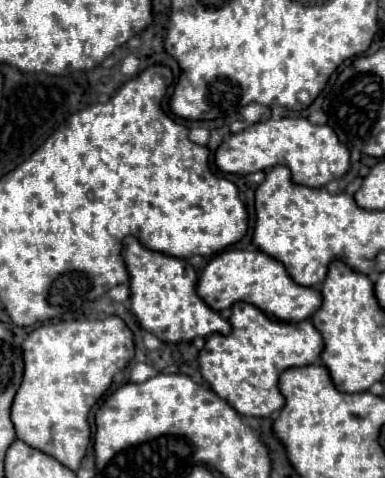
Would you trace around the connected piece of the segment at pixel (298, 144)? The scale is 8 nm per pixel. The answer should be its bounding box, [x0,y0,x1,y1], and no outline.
[216,117,350,187]

